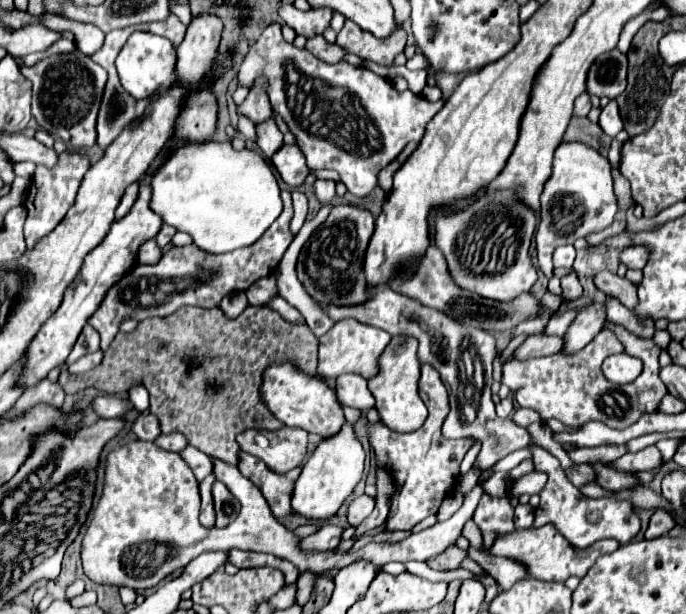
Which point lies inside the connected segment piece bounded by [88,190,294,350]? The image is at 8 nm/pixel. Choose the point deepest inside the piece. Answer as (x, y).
(186, 276)

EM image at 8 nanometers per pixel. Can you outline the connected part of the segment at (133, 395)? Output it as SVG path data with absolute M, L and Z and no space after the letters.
M134 386L134 388L128 392L128 398L130 398L130 402L134 404L134 408L136 408L138 412L148 410L148 392L146 392L146 388Z

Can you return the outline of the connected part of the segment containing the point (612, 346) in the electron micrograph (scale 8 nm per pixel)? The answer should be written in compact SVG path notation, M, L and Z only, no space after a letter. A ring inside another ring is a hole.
M606 322L606 328L602 328L590 344L586 344L582 350L574 354L558 352L542 358L506 362L502 384L506 384L512 390L518 390L518 404L536 410L542 420L554 418L566 426L580 426L590 420L600 420L611 428L622 430L634 424L642 414L656 412L660 400L666 396L666 386L662 384L659 376L659 356L660 348L652 339L630 336L630 332L622 332L622 328L614 328L614 324ZM612 330L618 332L618 338ZM624 348L630 356L642 360L643 370L634 382L620 386L608 382L600 366L606 356L621 353Z

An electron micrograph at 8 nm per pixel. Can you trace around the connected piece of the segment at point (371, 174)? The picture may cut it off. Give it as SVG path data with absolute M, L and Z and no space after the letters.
M270 24L262 36L256 40L256 44L246 54L240 70L238 70L238 84L244 88L252 88L258 78L266 78L266 94L270 98L272 110L284 118L290 132L296 136L298 148L304 152L308 160L310 170L336 170L346 184L348 192L354 196L368 196L376 188L378 172L388 166L402 148L414 140L420 142L426 130L426 124L432 120L432 116L442 108L442 100L428 102L422 96L406 92L396 92L394 86L382 78L376 76L370 70L364 70L360 66L352 66L346 62L326 64L318 58L314 58L310 52L294 48L288 44L280 32L280 24Z

